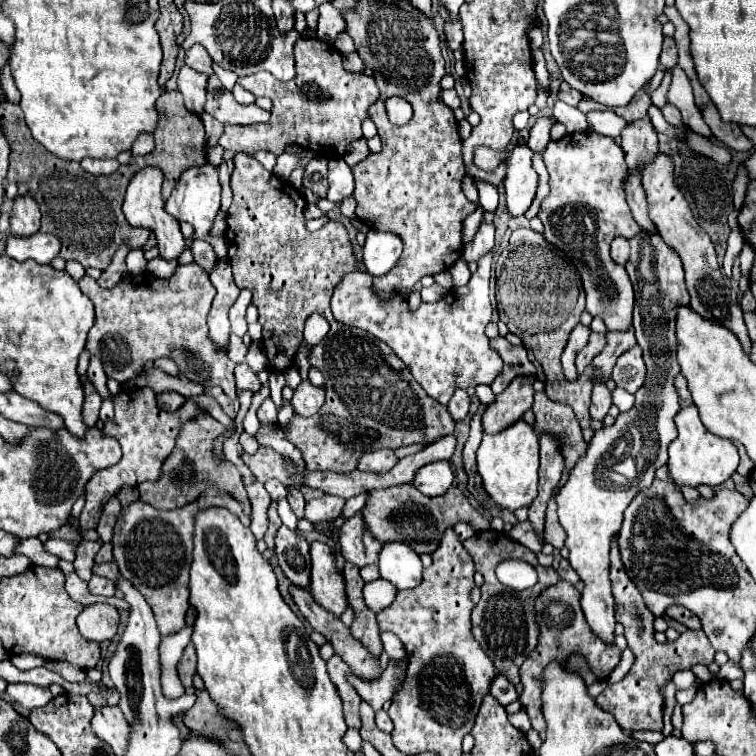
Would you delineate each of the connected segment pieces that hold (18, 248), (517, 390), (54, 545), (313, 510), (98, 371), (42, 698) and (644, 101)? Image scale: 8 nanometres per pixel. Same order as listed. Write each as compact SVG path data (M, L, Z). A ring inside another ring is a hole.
M38 232L34 236L30 236L30 238L10 236L6 252L8 252L10 258L14 258L18 262L24 262L24 260L32 258L32 260L36 260L40 264L50 264L58 256L60 246L62 246L62 242L54 234Z
M516 376L504 392L496 396L496 400L486 408L482 416L482 426L484 432L500 432L504 426L514 424L516 420L522 418L522 414L532 406L532 396L534 396L534 376Z
M48 538L44 542L44 548L58 556L60 560L68 560L68 562L74 562L76 558L76 548L78 548L78 542L70 542L70 540L56 540L56 538Z
M326 494L306 502L304 518L310 522L330 522L342 514L342 508L344 508L344 498L330 498Z
M92 356L92 358L90 358L88 378L94 382L94 388L96 388L104 398L110 396L110 392L108 392L108 388L106 388L106 374L104 374L104 368L102 368L102 360L100 360L98 356Z
M8 684L6 692L10 694L10 698L14 698L18 704L30 710L46 706L52 700L50 688L42 688L34 684Z
M644 86L642 92L638 92L638 94L630 100L628 106L616 108L614 112L616 112L618 116L622 116L622 118L626 118L626 120L632 122L632 120L644 118L644 114L646 114L646 110L648 110L650 104L652 104L652 102L650 102L650 94L648 94L648 90L646 90L646 86Z

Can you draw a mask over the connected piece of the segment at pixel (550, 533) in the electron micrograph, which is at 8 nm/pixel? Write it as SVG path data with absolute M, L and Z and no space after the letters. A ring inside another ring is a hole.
M554 498L550 500L548 504L548 510L546 510L546 530L544 530L544 540L550 542L554 548L564 548L564 540L566 540L566 532L562 530L560 522L558 522L558 516L556 516L556 502Z

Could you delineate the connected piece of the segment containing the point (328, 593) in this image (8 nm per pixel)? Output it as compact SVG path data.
M324 542L310 544L312 570L310 570L310 594L312 598L336 618L348 608L346 580L342 570L336 566L332 548Z

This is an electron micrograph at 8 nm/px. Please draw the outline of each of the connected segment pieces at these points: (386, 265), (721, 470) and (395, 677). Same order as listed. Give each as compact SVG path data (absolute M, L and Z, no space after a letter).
M370 230L364 244L364 266L372 276L384 276L394 268L402 254L402 238L390 232Z
M696 404L684 406L676 418L678 426L678 436L676 440L668 446L668 468L670 468L670 478L676 482L678 488L682 486L698 486L698 484L708 484L708 486L720 486L724 480L728 480L738 466L738 448L724 438L718 438L710 434L704 424L700 422L698 408Z
M406 658L404 660L390 660L386 670L376 680L363 681L353 674L349 674L347 678L361 698L368 702L375 711L378 711L383 708L386 701L392 698L393 692L396 692L396 688L400 686L404 662L406 662Z

